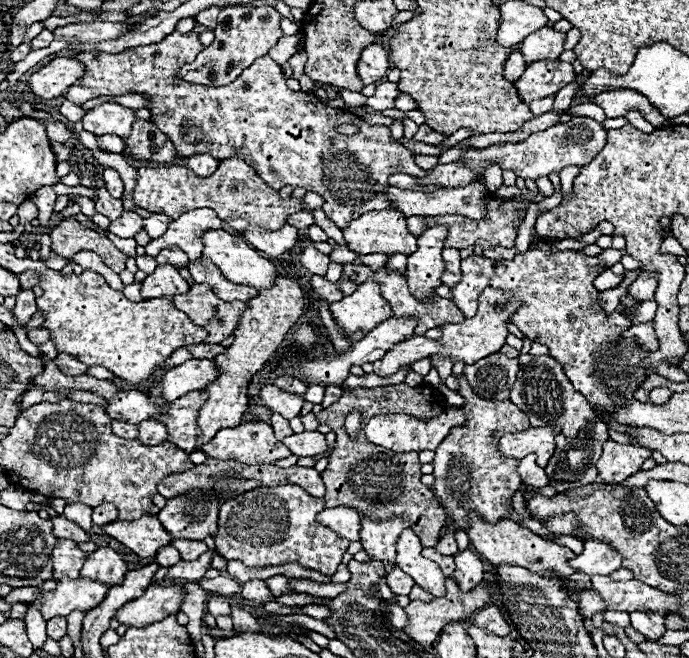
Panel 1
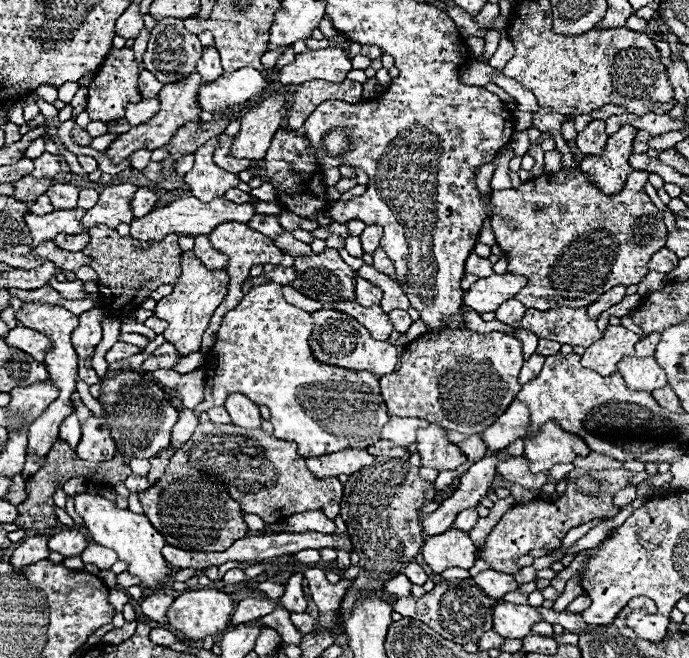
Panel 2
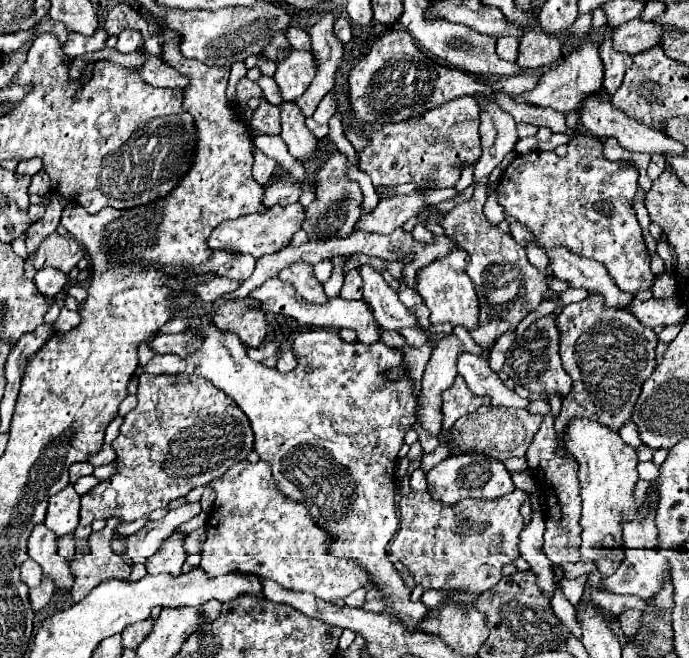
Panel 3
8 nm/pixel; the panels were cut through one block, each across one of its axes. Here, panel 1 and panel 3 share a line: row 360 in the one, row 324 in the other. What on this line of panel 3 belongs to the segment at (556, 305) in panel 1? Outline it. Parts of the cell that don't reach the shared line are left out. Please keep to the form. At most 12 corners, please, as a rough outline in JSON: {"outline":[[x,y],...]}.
{"outline":[[592,294],[556,320],[574,382],[556,418],[618,430],[658,336]]}

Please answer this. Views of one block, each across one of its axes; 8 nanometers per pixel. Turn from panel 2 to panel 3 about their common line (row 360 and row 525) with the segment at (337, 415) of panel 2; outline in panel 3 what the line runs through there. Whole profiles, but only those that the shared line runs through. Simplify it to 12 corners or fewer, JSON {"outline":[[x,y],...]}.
{"outline":[[242,460],[208,486],[200,568],[326,602],[378,586]]}

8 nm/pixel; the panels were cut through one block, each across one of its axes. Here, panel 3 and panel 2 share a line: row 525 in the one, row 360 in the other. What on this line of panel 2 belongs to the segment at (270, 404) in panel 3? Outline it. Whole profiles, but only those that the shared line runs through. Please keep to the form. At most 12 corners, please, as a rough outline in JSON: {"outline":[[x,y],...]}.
{"outline":[[312,312],[308,342],[318,362],[378,376],[398,348],[374,340],[356,318]]}

